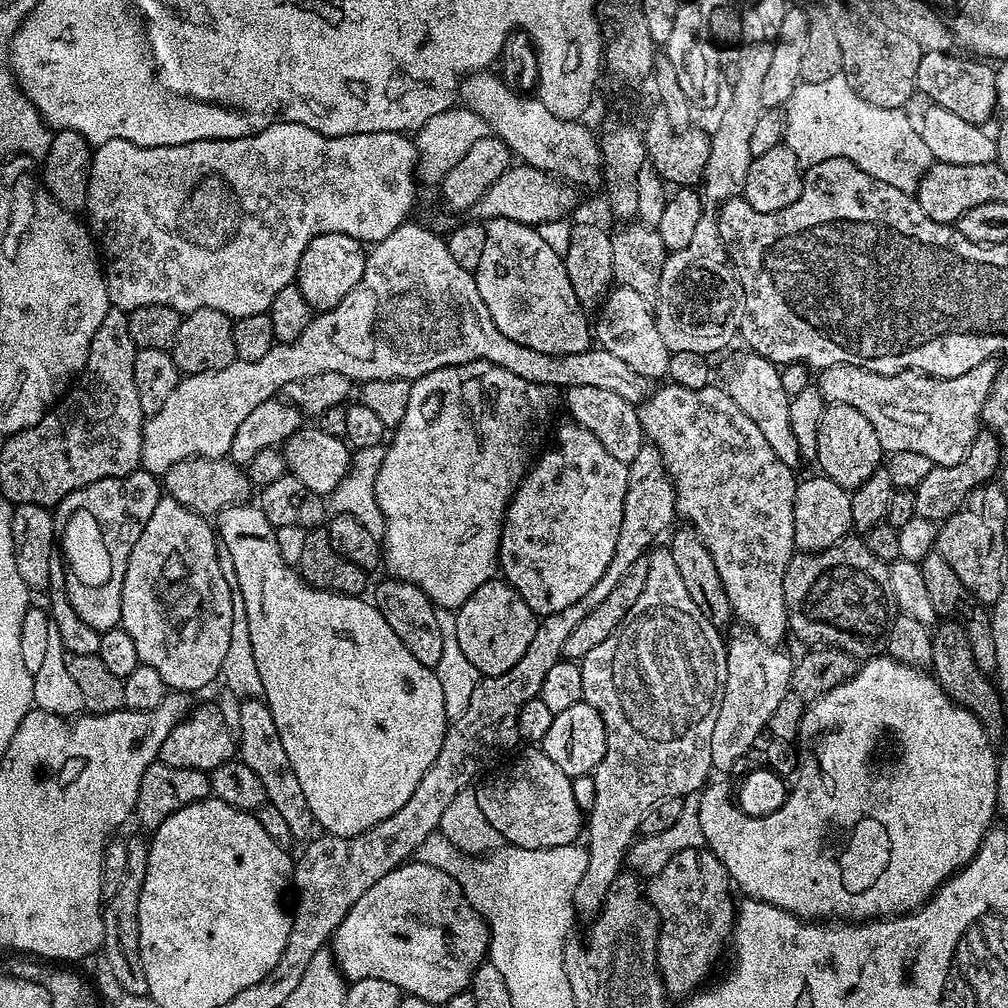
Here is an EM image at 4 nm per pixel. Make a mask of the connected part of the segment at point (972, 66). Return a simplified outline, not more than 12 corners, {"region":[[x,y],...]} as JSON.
{"region":[[924,52],[917,93],[966,122],[998,108],[996,68]]}

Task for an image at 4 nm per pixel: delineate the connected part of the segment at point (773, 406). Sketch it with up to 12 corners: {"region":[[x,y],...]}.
{"region":[[741,358],[726,391],[762,430],[770,450],[799,469],[781,369]]}

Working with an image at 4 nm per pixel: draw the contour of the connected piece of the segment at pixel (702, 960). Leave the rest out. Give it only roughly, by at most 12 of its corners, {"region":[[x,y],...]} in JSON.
{"region":[[703,847],[647,881],[669,997],[697,991],[726,952],[734,888]]}

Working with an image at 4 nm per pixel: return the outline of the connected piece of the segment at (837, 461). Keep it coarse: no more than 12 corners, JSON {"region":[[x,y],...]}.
{"region":[[828,404],[819,471],[855,490],[882,466],[874,426],[854,406]]}

